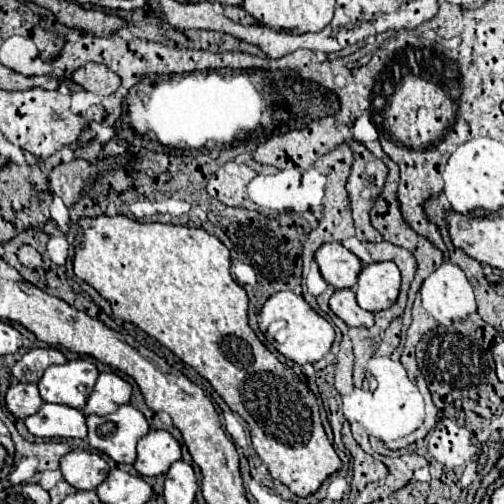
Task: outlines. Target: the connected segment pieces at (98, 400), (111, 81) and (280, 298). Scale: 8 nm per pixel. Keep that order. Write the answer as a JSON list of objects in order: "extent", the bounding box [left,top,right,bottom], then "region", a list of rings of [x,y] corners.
[{"extent":[84,374,132,416],"region":[[[100,374],[84,406],[84,414],[86,416],[88,414],[98,414],[98,416],[112,414],[114,410],[118,410],[118,406],[130,402],[130,394],[132,394],[130,382],[126,382],[118,374]]]},{"extent":[72,68,120,96],"region":[[[78,68],[72,80],[84,86],[88,92],[94,92],[100,96],[108,96],[116,92],[120,86],[120,76],[114,74],[110,68]]]},{"extent":[260,290,334,364],"region":[[[290,290],[276,292],[266,300],[260,312],[260,330],[284,358],[296,364],[314,364],[322,360],[330,352],[330,346],[334,342],[334,328],[328,324],[328,320],[324,320],[316,310],[312,310],[304,296],[298,296]]]}]

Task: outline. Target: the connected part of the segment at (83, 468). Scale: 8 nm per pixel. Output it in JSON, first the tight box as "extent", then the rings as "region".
{"extent":[60,450,110,490],"region":[[[72,450],[62,456],[60,470],[76,490],[96,490],[110,474],[110,466],[98,454],[86,450]]]}

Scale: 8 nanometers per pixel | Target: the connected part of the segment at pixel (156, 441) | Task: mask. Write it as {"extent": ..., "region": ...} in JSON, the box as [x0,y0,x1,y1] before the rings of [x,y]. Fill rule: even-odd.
{"extent":[134,430,182,476],"region":[[[150,430],[138,442],[138,458],[134,462],[134,468],[142,476],[158,476],[166,474],[170,464],[180,458],[182,458],[180,444],[170,432]]]}

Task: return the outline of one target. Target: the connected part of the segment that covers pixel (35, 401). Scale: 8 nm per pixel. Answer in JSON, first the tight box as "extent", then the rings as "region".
{"extent":[6,384,44,418],"region":[[[14,384],[6,394],[6,406],[16,418],[28,418],[40,410],[44,400],[40,398],[36,384]]]}

